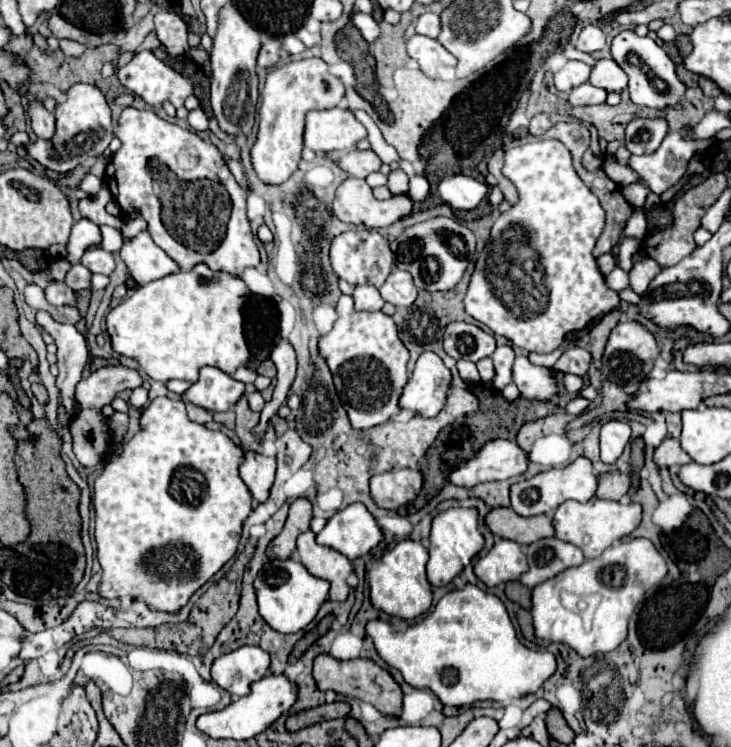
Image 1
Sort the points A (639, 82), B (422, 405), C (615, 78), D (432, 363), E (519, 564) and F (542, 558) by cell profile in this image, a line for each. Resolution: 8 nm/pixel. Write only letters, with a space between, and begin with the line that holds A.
A
B D
C
E
F

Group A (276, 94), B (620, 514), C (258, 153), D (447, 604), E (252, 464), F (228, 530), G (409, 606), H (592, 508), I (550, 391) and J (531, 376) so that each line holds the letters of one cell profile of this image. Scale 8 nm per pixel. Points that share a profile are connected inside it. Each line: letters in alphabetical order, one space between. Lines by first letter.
A C
B H
D
E
F
G
I J

